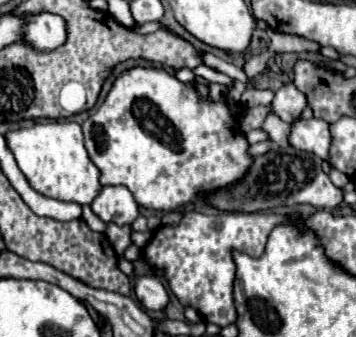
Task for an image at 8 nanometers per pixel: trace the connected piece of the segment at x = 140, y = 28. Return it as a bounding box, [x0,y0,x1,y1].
[129,22,176,34]

